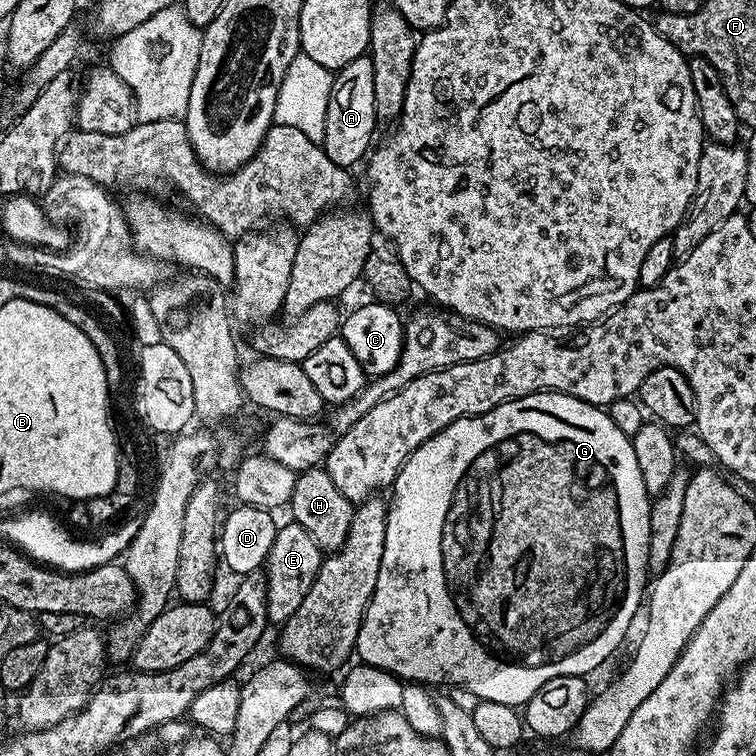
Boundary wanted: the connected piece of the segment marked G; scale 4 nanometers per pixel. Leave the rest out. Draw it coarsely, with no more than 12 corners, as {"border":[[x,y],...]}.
{"border":[[535,392],[390,485],[359,663],[523,706],[646,596],[603,407]]}

